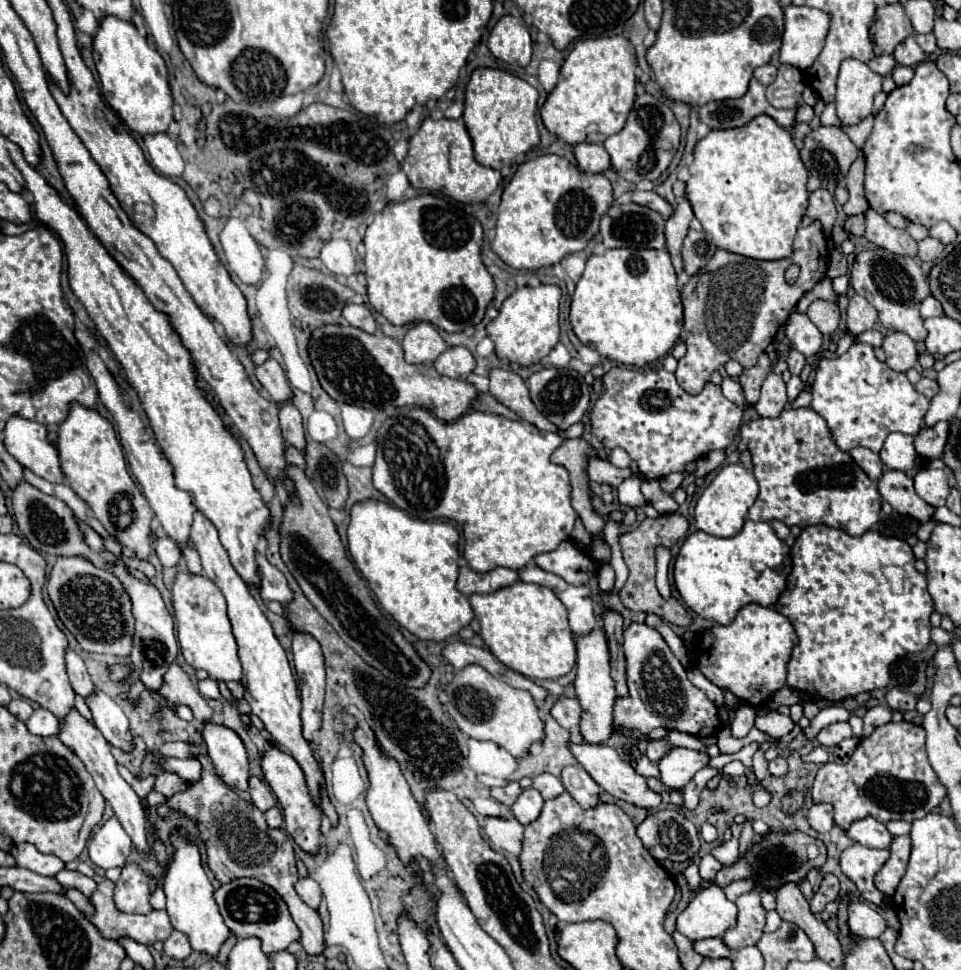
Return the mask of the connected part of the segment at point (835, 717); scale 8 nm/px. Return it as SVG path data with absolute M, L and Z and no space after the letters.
M828 706L818 712L818 716L804 730L804 736L806 736L806 740L814 740L822 728L826 728L834 722L846 722L848 718L850 718L850 712L844 706Z

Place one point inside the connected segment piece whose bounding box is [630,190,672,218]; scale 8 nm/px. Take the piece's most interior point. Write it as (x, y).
(651, 200)

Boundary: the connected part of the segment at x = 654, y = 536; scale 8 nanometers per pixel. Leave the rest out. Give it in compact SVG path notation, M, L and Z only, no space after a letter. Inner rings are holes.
M672 512L672 514L662 514L658 518L644 518L640 522L640 526L634 528L632 532L620 534L622 556L624 556L624 562L630 570L628 580L626 580L624 588L620 590L620 600L626 608L636 610L636 612L656 614L662 620L668 620L670 624L676 624L676 626L690 626L692 624L692 616L688 616L688 610L676 598L662 598L656 588L656 580L654 580L654 576L656 576L656 548L658 546L672 548L674 544L678 544L678 540L682 540L686 536L686 532L688 532L688 520L680 512Z

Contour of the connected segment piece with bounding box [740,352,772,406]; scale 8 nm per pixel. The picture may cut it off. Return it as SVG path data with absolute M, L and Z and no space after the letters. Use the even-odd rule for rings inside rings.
M764 352L764 354L760 354L756 366L746 368L746 370L740 374L740 384L742 384L742 388L744 388L744 394L746 394L746 400L748 400L750 406L758 400L760 386L762 386L766 374L770 372L770 368L772 368L772 360L770 360L770 356Z

